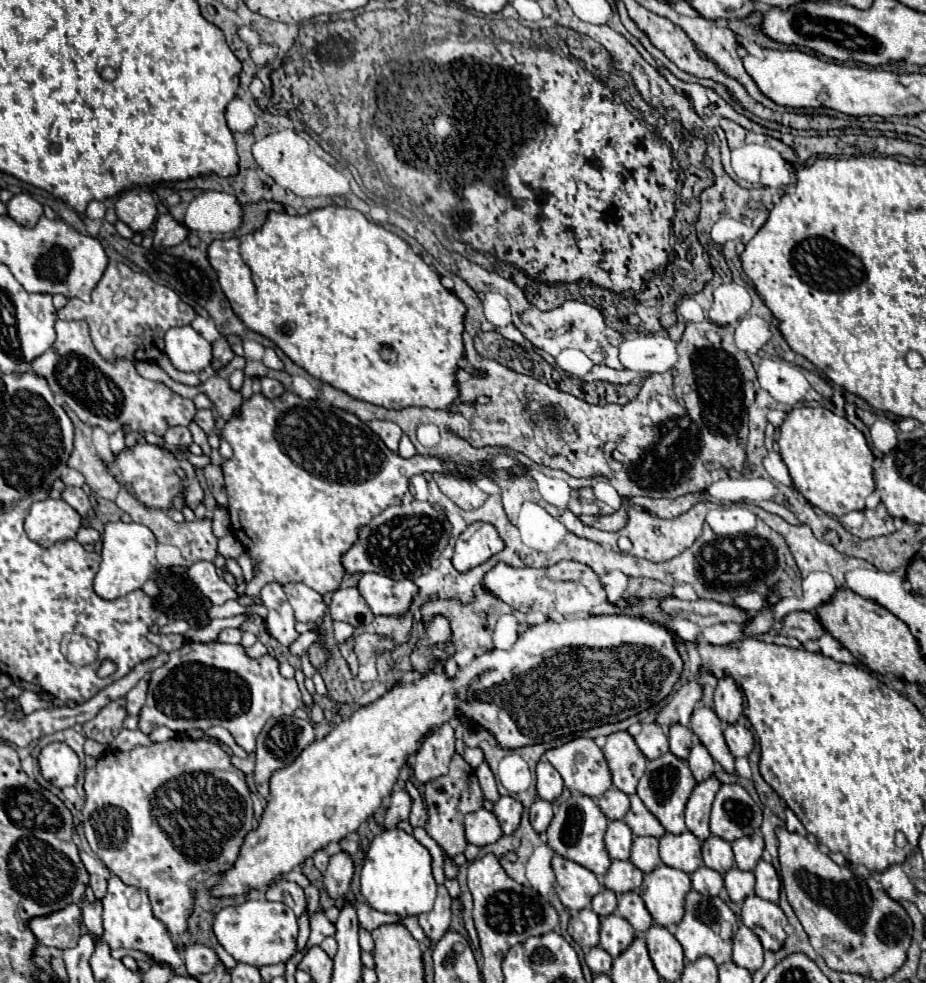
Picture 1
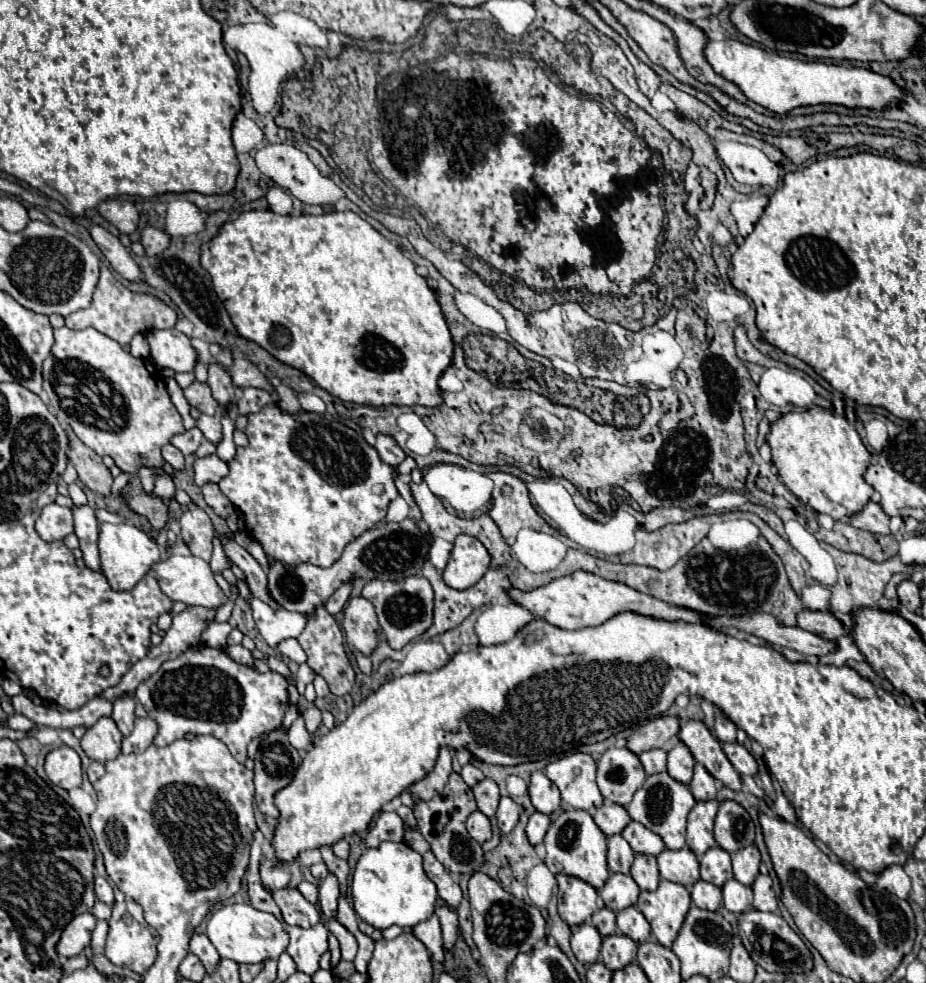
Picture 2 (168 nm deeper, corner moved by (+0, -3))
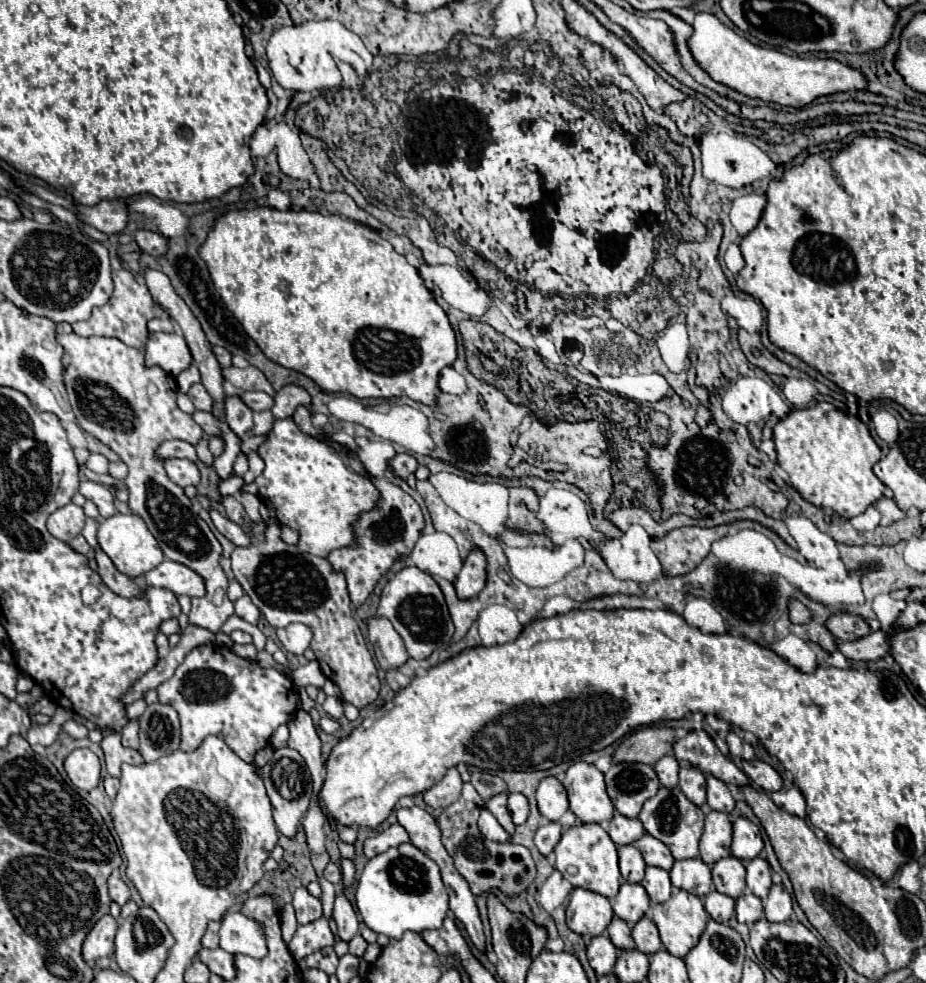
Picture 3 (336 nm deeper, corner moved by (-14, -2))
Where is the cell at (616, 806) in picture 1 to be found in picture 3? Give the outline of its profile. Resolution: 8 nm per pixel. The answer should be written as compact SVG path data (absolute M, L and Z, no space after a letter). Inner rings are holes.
M614 814L614 818L610 820L608 826L608 836L612 838L612 842L616 846L626 846L626 844L634 844L636 840L640 840L644 836L644 828L640 824L640 820L630 820L622 814Z

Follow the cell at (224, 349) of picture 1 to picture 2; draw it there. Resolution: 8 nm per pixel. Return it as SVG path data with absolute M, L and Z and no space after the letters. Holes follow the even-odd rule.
M218 363L208 365L208 385L212 389L214 399L220 403L220 407L226 407L228 403L234 401L232 377L228 377L228 371L222 365Z

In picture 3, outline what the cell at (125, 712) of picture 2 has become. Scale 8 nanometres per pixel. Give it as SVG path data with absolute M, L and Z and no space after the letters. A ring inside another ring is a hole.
M130 720L122 730L122 744L126 748L138 748L138 722Z

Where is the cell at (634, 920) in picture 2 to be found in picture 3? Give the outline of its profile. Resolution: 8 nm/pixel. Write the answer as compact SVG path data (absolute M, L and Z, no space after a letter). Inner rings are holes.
M642 918L634 924L632 928L632 938L636 942L636 948L644 954L654 954L662 948L662 942L660 942L660 936L658 936L658 928L656 924L650 920L650 918Z

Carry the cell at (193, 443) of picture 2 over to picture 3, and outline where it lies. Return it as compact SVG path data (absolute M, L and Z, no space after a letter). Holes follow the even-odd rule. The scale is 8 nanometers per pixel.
M168 440L158 446L156 456L162 462L168 458L186 458L186 460L196 462L196 448L188 442L182 442L182 440Z

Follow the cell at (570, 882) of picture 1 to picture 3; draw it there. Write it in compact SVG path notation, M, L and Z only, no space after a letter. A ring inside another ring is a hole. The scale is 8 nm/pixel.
M584 888L572 890L566 908L566 924L572 932L580 936L600 936L612 918L614 912L608 898Z

